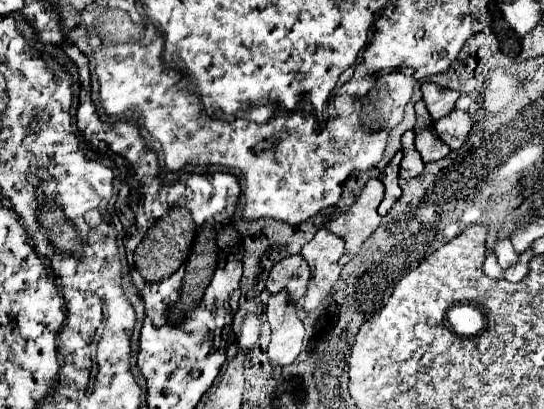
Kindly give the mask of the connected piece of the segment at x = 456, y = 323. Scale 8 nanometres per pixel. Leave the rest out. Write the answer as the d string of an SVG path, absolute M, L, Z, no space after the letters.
M457 303L447 311L447 323L449 329L455 331L461 337L473 337L479 335L485 327L485 317L481 309L473 303Z

